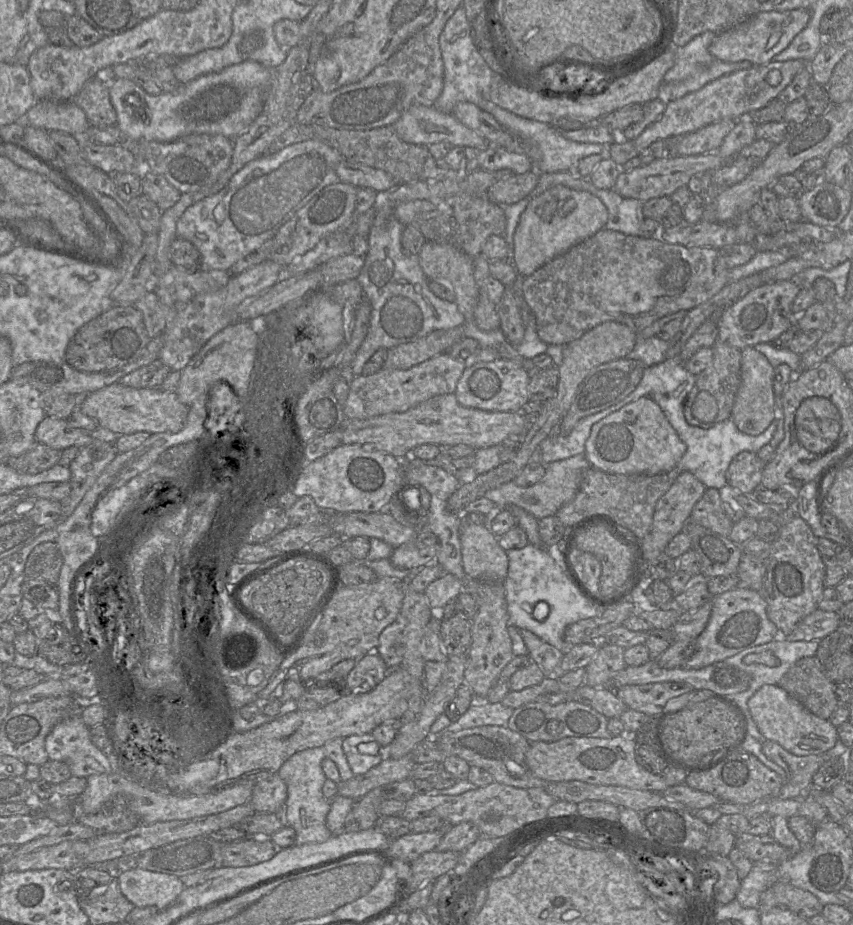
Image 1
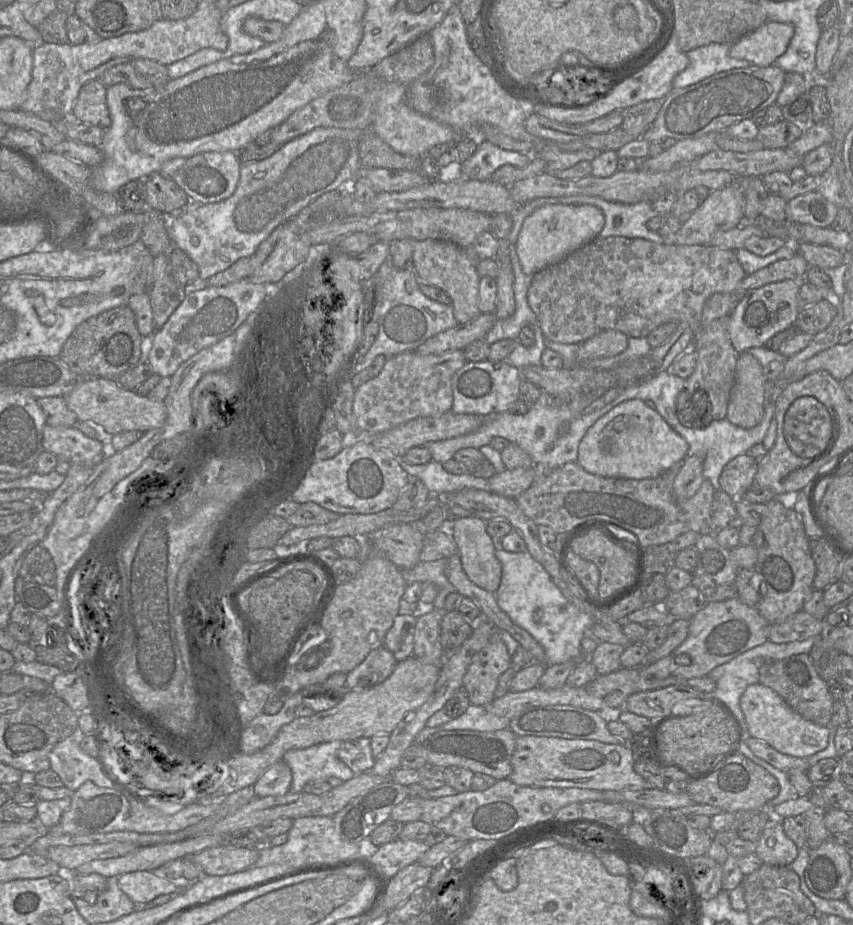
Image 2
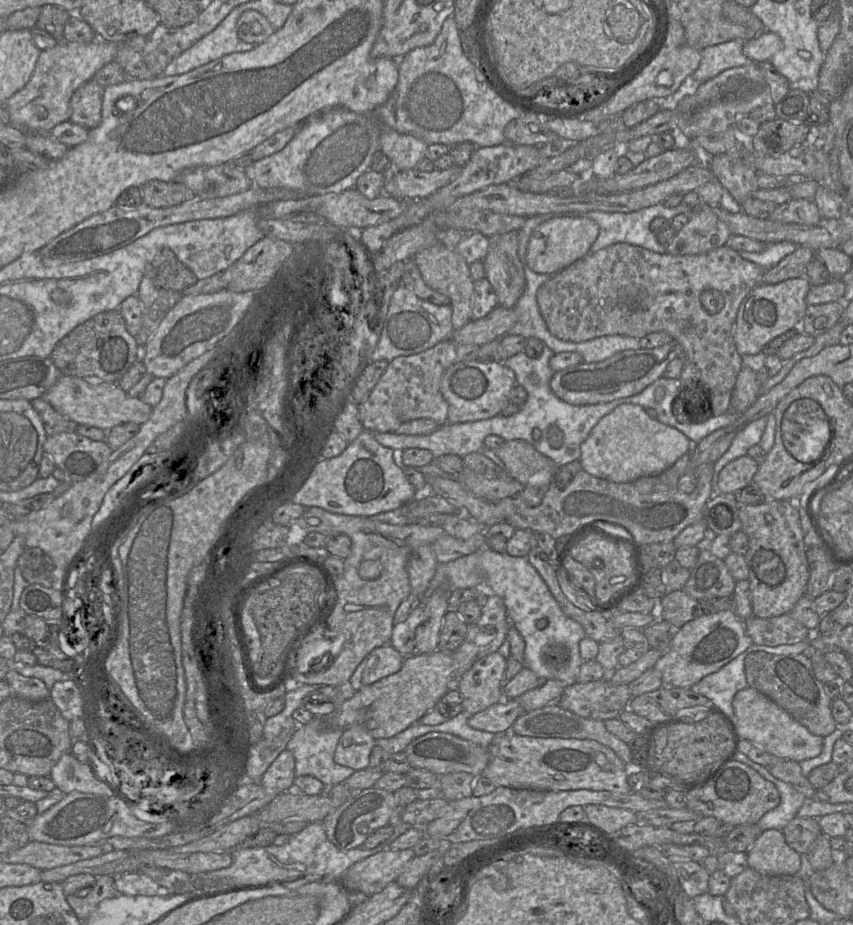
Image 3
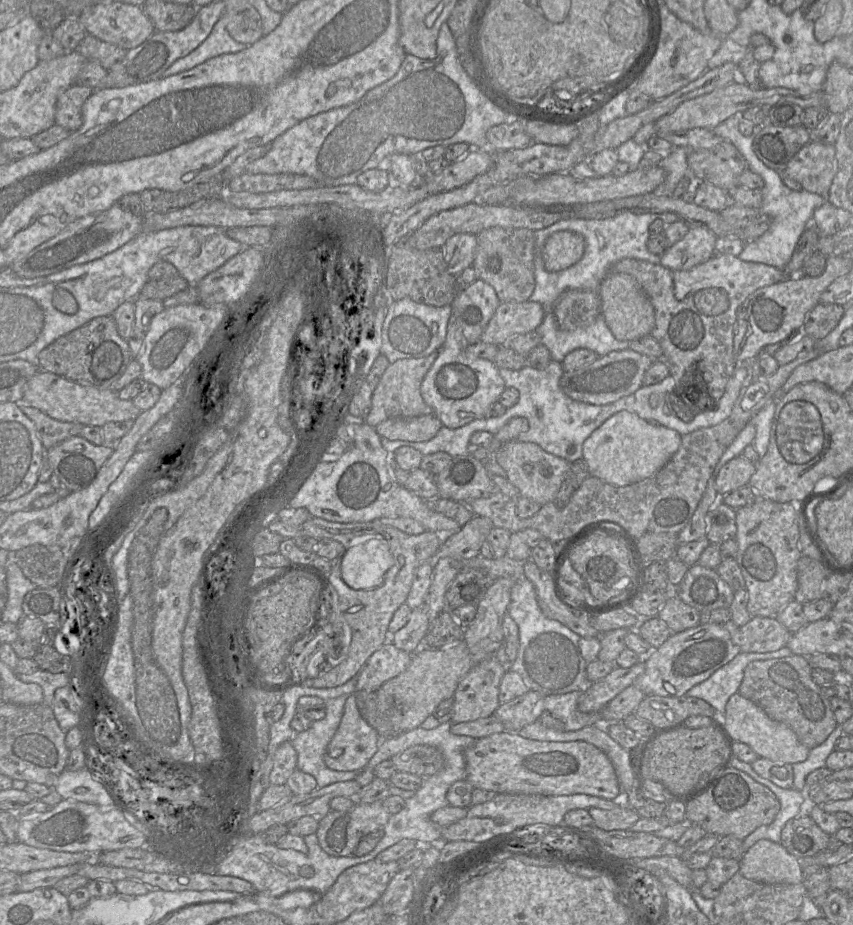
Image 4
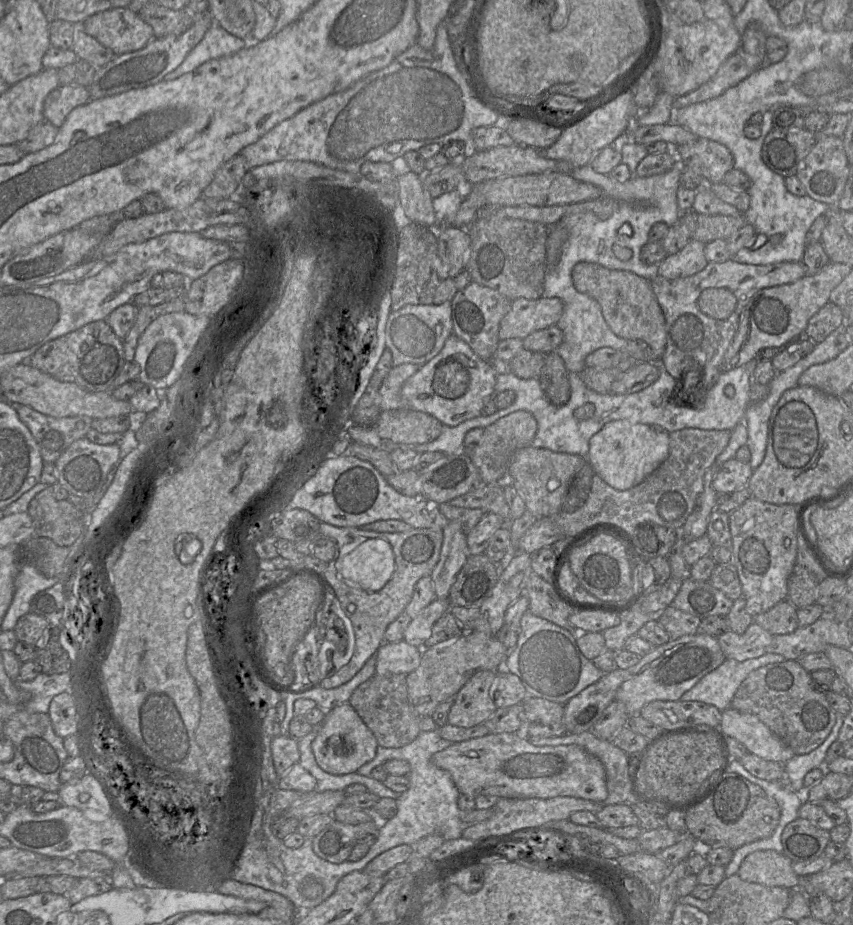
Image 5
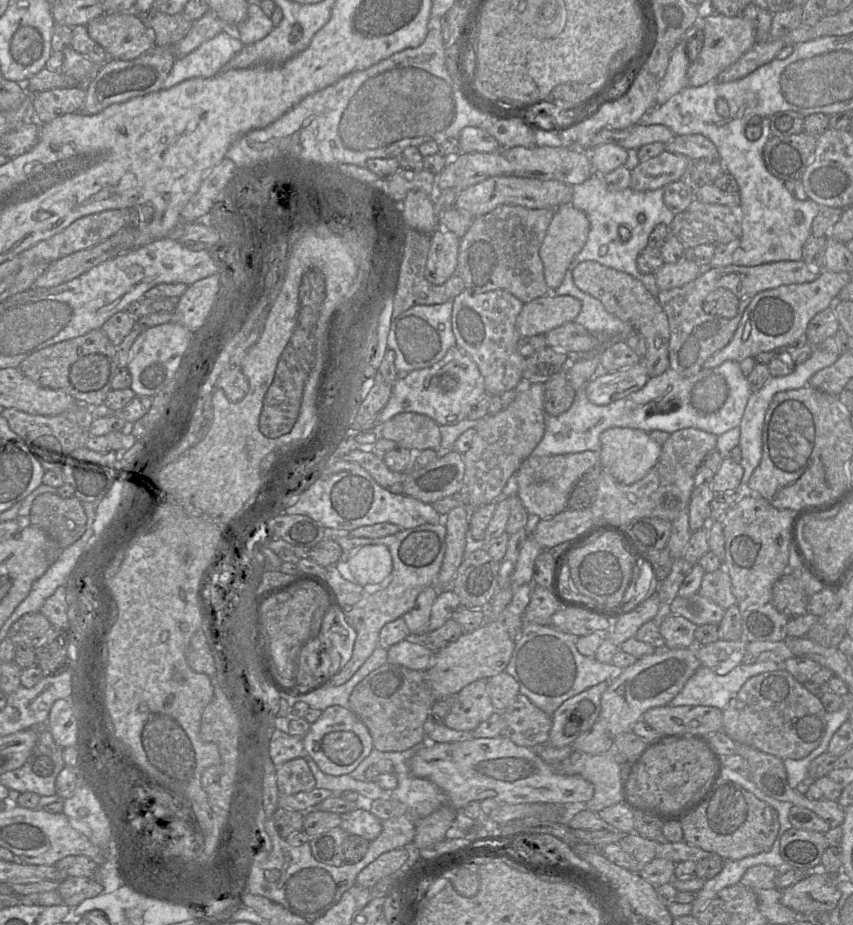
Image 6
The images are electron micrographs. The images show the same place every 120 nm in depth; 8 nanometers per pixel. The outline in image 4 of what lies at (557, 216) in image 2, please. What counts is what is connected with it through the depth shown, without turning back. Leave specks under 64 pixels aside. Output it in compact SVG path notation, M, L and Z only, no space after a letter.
M563 230L551 234L543 247L546 271L556 272L577 263L585 251L584 237L574 231Z

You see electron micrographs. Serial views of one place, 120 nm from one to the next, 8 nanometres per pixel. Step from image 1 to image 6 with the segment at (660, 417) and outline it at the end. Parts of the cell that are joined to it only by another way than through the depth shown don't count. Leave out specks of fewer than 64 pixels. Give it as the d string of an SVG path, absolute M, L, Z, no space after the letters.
M609 428L600 434L599 439L599 465L623 485L631 485L641 480L656 464L662 448L647 432L634 428Z

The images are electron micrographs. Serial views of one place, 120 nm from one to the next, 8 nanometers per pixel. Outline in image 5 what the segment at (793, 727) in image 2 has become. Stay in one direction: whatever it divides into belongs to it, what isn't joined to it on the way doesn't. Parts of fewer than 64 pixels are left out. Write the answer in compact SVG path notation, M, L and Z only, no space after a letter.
M732 707L722 712L720 732L742 743L749 753L768 761L785 764L795 756L757 716Z

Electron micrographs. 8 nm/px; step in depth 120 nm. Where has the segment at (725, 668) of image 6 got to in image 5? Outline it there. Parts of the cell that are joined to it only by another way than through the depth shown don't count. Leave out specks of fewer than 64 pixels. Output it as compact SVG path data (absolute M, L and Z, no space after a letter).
M753 622L742 634L732 631L720 635L717 640L726 659L745 661L767 653L773 635Z

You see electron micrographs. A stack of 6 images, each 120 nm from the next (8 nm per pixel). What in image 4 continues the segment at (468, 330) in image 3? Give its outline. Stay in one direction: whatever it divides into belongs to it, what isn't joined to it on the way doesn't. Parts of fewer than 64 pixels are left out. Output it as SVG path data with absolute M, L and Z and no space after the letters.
M502 302L488 322L479 342L506 345L516 335L535 331L544 316L545 310L538 302Z

